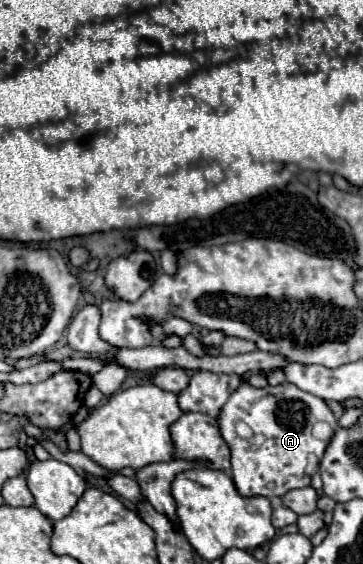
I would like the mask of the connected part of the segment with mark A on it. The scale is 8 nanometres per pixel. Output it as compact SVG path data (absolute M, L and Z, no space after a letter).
M242 383L218 417L220 433L232 451L232 479L238 493L244 497L282 497L292 489L308 487L310 477L318 471L324 449L330 442L312 437L312 425L316 421L336 425L336 419L324 399L304 393L296 389L296 385L288 383L266 389Z

